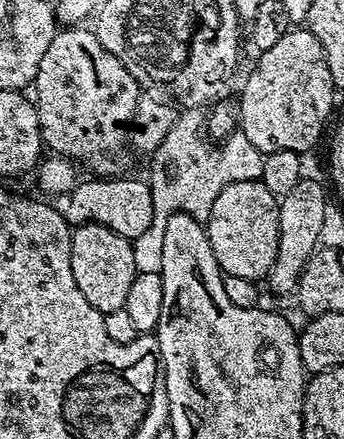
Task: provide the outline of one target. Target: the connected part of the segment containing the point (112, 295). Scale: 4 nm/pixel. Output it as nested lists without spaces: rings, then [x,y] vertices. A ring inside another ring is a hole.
[[[96,223],[76,226],[72,235],[71,272],[75,274],[75,283],[79,283],[79,291],[83,291],[87,303],[103,314],[123,309],[127,291],[139,272],[137,257],[133,254],[134,242]]]

